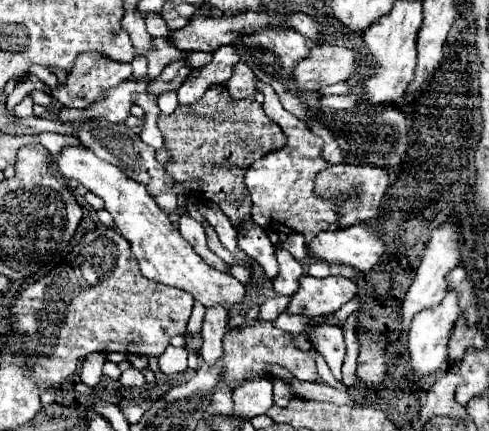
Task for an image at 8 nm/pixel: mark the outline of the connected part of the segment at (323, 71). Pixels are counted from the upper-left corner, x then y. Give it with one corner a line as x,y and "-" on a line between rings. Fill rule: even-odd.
317,45
311,53
301,59
293,69
293,83
299,89
321,89
323,85
333,85
347,81
355,75
357,51
345,47

